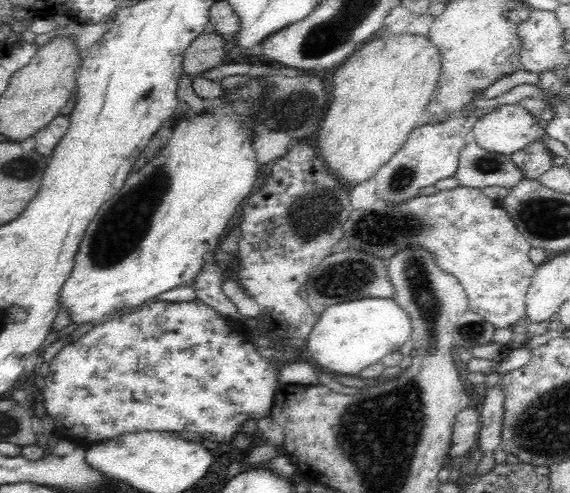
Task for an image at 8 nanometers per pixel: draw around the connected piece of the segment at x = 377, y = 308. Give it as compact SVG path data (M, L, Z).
M394 298L352 299L332 305L321 313L306 340L307 350L319 367L333 374L354 375L364 367L378 363L388 354L398 352L411 337L411 319Z

